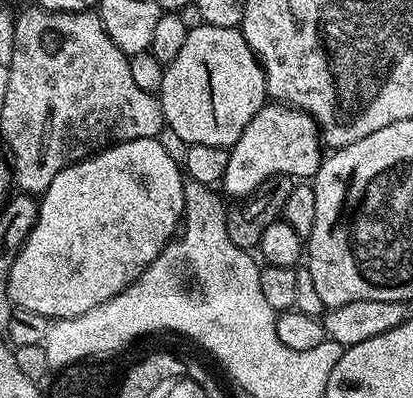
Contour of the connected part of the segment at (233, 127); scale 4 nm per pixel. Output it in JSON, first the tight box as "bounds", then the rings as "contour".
{"bounds":[159,24,266,146],"contour":[[[197,24],[190,29],[183,49],[164,67],[159,91],[165,125],[190,146],[234,146],[243,128],[266,105],[265,73],[236,26],[219,28]]]}

